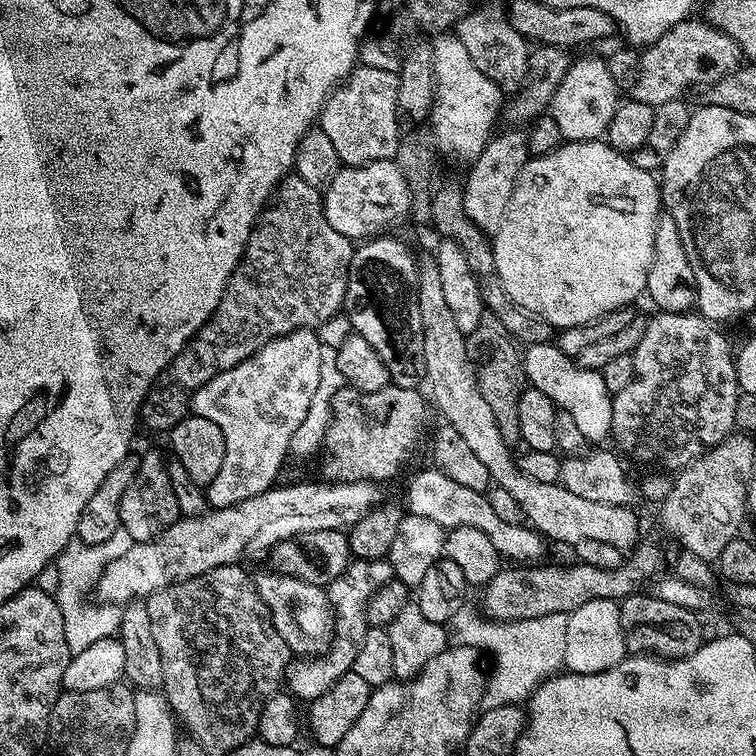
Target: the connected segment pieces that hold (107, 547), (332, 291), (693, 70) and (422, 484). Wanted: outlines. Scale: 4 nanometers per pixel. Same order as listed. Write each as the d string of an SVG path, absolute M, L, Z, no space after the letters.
M124 528L114 530L104 544L82 544L73 542L64 547L63 554L56 557L56 588L54 595L58 606L62 610L62 618L66 626L66 646L69 653L75 654L86 650L86 646L94 642L102 642L107 636L115 637L120 630L121 609L113 604L95 602L88 604L88 595L91 597L96 590L96 584L108 565L109 558L122 558L126 550L130 550L133 540Z
M289 174L284 177L268 205L260 214L252 237L239 266L234 270L226 286L224 296L218 302L212 317L198 330L198 334L183 348L164 369L163 374L152 383L148 397L140 405L139 423L152 432L171 433L178 422L190 414L192 396L218 374L246 362L258 350L274 338L290 334L299 328L315 329L336 315L341 315L348 299L348 275L354 251L353 241L347 240L330 222L326 222L324 197L321 189L309 186L300 176Z
M689 18L678 22L660 40L655 40L640 52L640 70L630 90L631 99L646 102L651 108L659 108L662 102L679 100L691 88L697 90L717 84L722 78L735 72L742 64L738 42L721 28L709 24L707 19Z
M428 466L425 472L420 472L408 484L408 489L404 492L403 507L411 515L420 515L428 518L431 522L436 522L438 526L445 530L454 528L473 528L482 530L499 550L501 557L510 559L512 562L536 562L544 552L545 541L536 530L524 524L511 524L502 522L498 514L490 507L487 495L483 492L469 490L466 486L461 486L458 482L453 482L451 478L446 478L435 466Z

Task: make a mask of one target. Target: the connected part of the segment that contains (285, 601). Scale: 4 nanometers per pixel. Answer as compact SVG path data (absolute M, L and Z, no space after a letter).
M277 570L255 573L256 589L268 608L278 634L286 642L289 653L300 658L316 658L327 652L336 631L336 614L328 601L327 591L311 585L300 577L288 576Z

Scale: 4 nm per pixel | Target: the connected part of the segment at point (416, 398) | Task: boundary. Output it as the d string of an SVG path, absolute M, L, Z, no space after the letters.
M347 386L338 390L333 396L332 421L329 422L328 433L323 442L323 451L332 455L332 459L324 464L323 477L335 483L370 481L384 484L386 480L394 479L424 432L424 400L418 393L416 388L395 386L373 392L359 392L358 389Z

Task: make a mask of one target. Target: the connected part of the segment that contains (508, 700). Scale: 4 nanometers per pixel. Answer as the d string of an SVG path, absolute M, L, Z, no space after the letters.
M465 610L456 617L454 627L456 627L457 641L471 648L479 648L481 653L492 655L492 660L496 665L492 672L487 673L484 685L484 708L494 706L506 706L507 704L523 705L528 697L532 695L535 688L543 680L548 680L557 675L564 668L566 658L566 626L568 625L569 613L546 614L542 618L530 618L529 620L519 620L518 622L502 622L501 620L490 620L479 611L471 612Z

